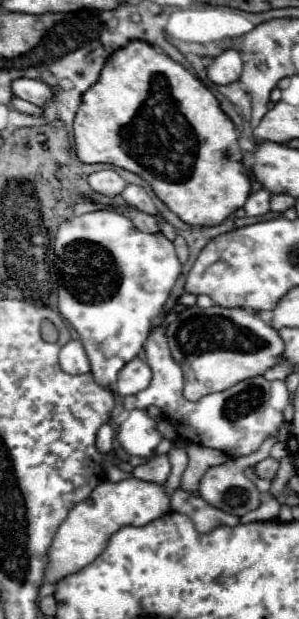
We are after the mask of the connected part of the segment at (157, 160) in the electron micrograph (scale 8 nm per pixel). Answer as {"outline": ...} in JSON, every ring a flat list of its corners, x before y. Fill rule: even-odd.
{"outline":[[129,41,109,57,97,83,81,97,73,137,75,153,83,163,111,163,143,177,181,221,195,227,225,221,235,209,245,205,251,191,249,175,243,171,239,135,231,117,193,73,145,41]]}

